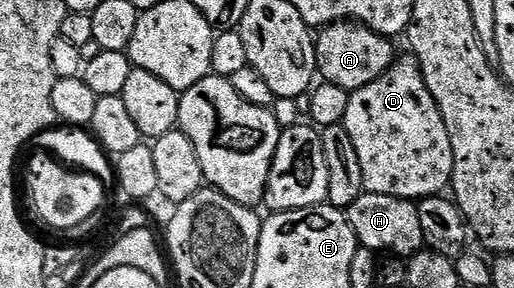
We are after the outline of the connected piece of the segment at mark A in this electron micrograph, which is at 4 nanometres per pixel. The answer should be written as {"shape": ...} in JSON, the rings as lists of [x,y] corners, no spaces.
{"shape":[[[344,21],[331,23],[318,32],[315,41],[315,66],[322,82],[332,83],[346,91],[356,91],[381,77],[397,58],[390,38],[370,31],[361,23]]]}

